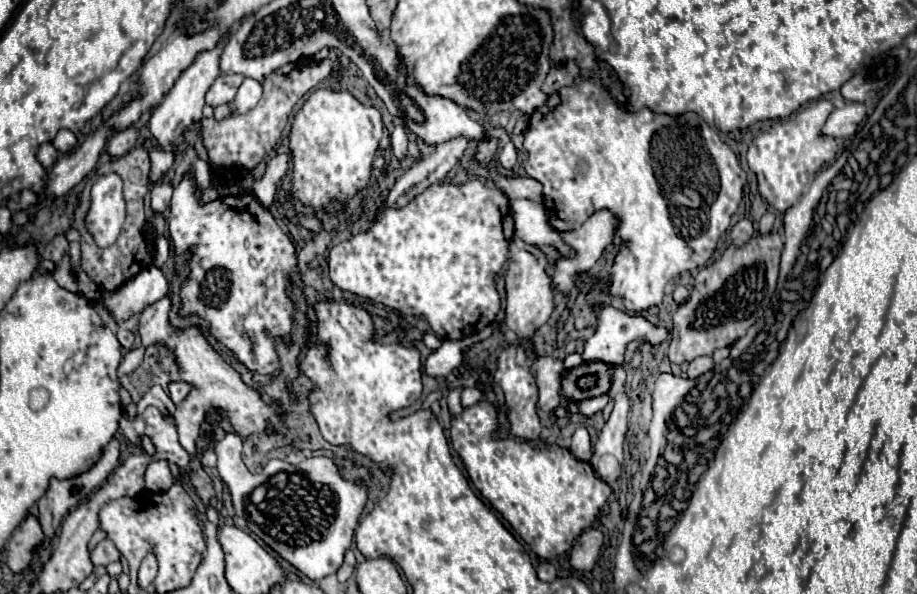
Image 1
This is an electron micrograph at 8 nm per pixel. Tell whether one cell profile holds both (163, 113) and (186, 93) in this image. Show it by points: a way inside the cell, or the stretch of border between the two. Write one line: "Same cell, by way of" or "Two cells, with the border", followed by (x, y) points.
Same cell, by way of (174, 103)

